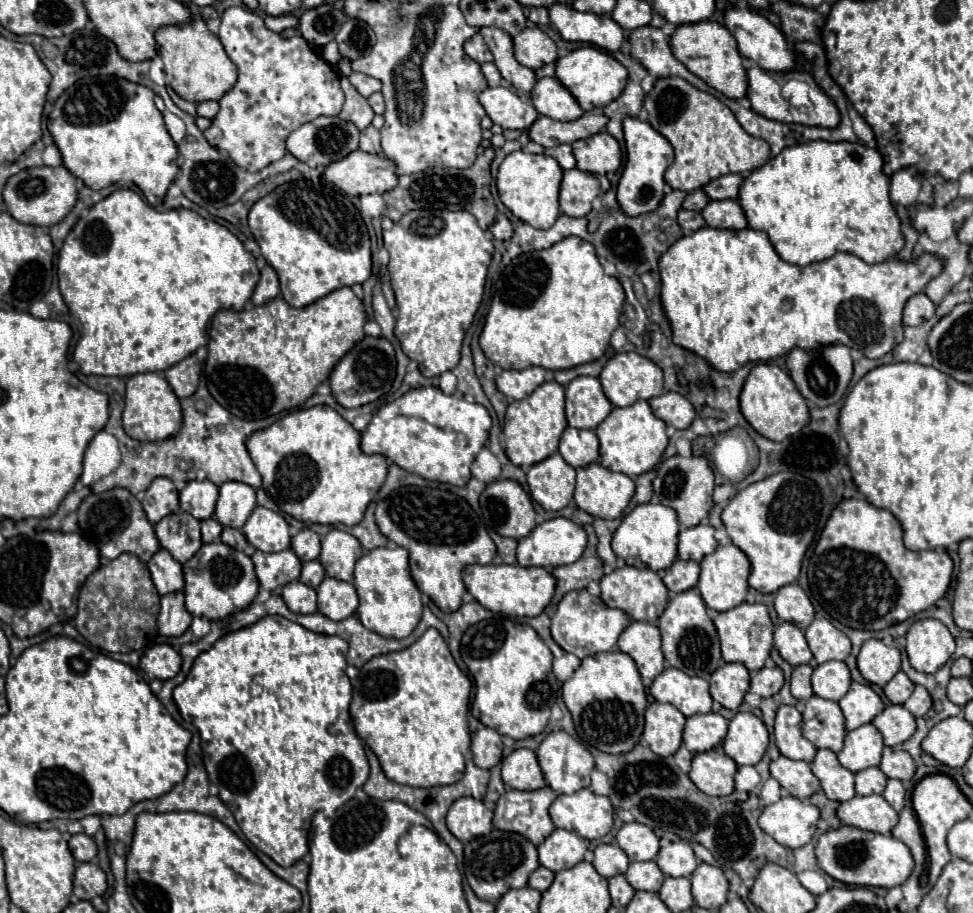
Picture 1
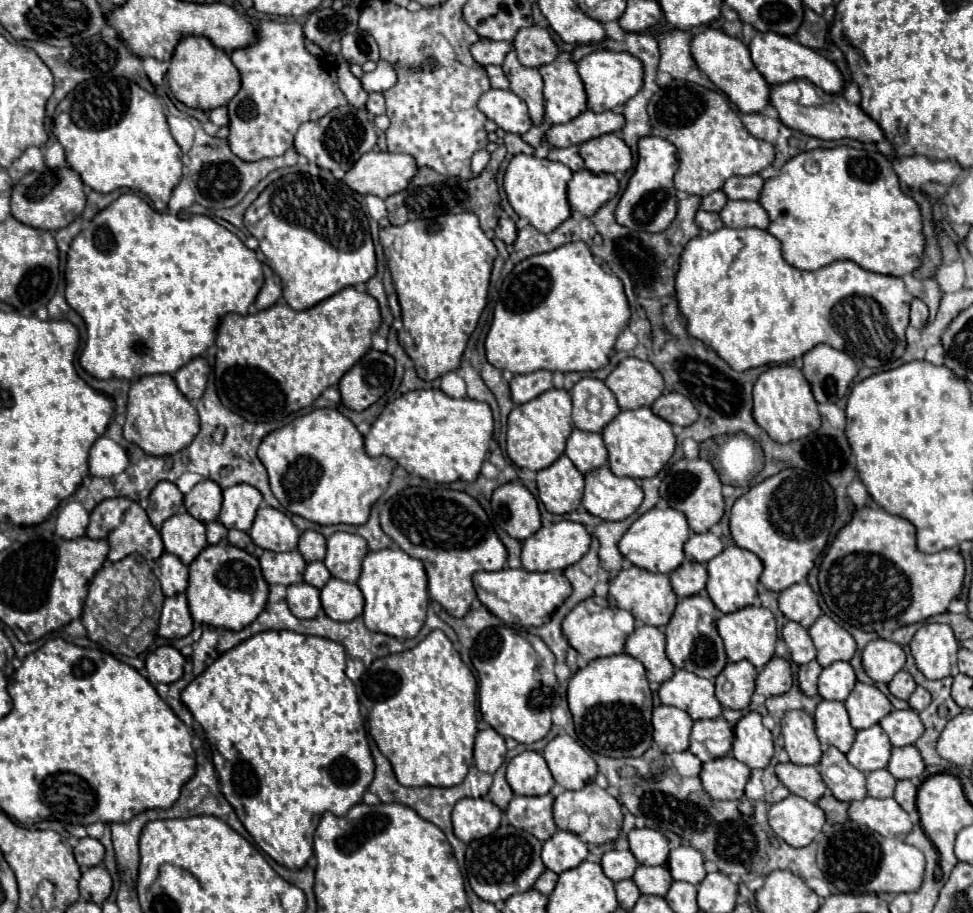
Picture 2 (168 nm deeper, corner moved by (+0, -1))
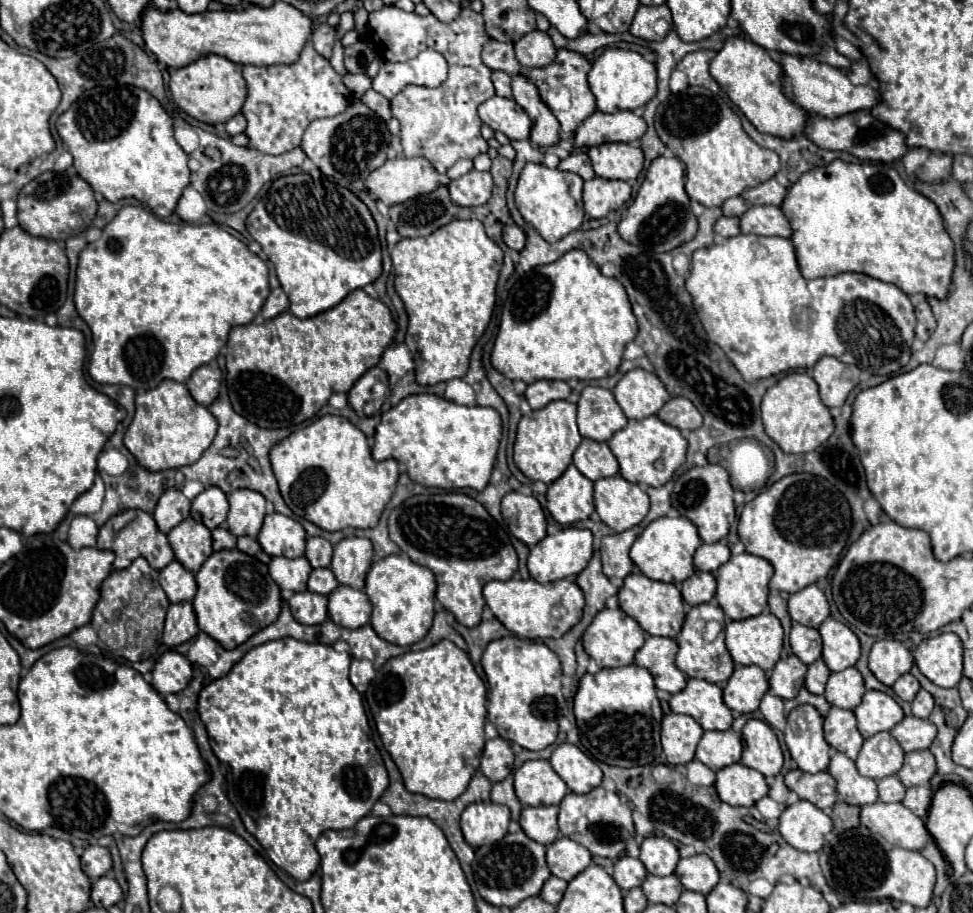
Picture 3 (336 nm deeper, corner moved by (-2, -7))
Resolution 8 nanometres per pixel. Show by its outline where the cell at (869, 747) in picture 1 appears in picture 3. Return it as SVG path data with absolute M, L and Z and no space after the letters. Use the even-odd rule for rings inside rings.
M886 731L868 737L856 759L858 773L870 779L884 779L902 769L904 751L900 743Z

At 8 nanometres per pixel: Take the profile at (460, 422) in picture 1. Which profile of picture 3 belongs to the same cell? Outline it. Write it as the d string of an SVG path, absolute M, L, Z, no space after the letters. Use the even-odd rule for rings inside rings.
M422 393L422 395L408 395L396 407L382 413L382 421L376 427L374 439L376 441L372 447L372 457L376 461L394 457L402 465L406 465L406 473L410 475L410 479L424 487L440 487L440 489L472 487L476 491L482 491L488 485L494 469L490 467L490 455L498 453L498 445L502 439L502 421L498 411L494 411L492 407L480 407L480 405L464 407L444 397Z

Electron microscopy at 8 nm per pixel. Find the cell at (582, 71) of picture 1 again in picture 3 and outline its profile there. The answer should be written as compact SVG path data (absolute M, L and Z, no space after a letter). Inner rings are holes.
M608 49L594 61L592 71L588 73L588 83L600 111L604 113L616 113L622 109L634 111L638 107L644 107L656 95L656 65L644 59L640 53Z

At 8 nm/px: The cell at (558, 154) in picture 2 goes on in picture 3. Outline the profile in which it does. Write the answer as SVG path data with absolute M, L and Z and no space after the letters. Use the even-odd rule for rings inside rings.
M572 153L568 159L564 159L560 163L560 169L576 173L582 179L592 179L596 175L594 169L592 169L592 165L590 165L590 157L586 153Z

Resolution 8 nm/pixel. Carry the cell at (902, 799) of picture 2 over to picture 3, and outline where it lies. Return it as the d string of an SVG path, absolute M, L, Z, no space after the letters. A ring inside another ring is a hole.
M918 785L918 787L910 787L906 791L906 797L904 797L904 805L914 811L914 815L918 815L920 819L926 819L928 815L928 809L930 809L930 803L932 803L932 795L934 791L928 787L928 785Z

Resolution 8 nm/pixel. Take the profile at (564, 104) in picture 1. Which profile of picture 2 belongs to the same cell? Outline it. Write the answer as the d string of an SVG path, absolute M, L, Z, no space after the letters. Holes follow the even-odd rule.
M560 53L556 61L542 65L540 75L544 79L544 117L550 123L568 123L588 109L584 85L576 73L576 65L570 61L570 53Z

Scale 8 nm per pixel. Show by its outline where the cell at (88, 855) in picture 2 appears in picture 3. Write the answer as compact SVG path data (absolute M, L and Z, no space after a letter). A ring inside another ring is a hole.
M90 845L82 855L82 869L90 879L98 879L112 869L112 857L106 847Z

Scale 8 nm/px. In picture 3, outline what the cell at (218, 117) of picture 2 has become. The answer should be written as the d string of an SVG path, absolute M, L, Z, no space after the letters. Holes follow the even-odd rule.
M238 113L236 117L232 117L228 123L226 123L226 131L230 133L230 135L238 135L238 133L244 133L244 129L246 129L246 119Z

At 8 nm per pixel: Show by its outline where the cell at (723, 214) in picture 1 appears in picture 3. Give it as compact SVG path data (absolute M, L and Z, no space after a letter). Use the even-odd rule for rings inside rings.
M758 205L750 207L746 215L740 217L742 233L754 235L778 235L778 237L792 237L792 227L780 207L774 205Z

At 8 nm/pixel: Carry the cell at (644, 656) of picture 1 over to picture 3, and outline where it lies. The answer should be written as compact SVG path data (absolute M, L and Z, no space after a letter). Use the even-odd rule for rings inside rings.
M648 637L636 653L636 665L648 669L658 689L678 693L686 687L686 675L674 665L678 643L668 637Z

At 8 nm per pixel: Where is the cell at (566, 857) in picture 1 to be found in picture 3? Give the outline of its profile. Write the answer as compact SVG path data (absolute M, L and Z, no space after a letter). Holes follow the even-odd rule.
M560 837L552 845L548 845L546 859L548 859L550 873L564 881L574 879L588 865L592 865L590 851L582 847L578 841L568 839L568 837Z

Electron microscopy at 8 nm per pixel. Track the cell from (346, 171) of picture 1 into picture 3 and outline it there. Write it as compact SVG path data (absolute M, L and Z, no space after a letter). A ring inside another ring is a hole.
M396 157L396 159L388 159L382 167L378 167L376 171L370 173L370 177L364 181L366 189L376 195L382 203L386 203L388 207L390 205L396 205L396 203L404 203L406 199L412 199L412 197L418 197L418 195L426 195L434 189L438 189L440 185L448 185L450 179L448 175L442 175L438 173L432 163L424 157Z

